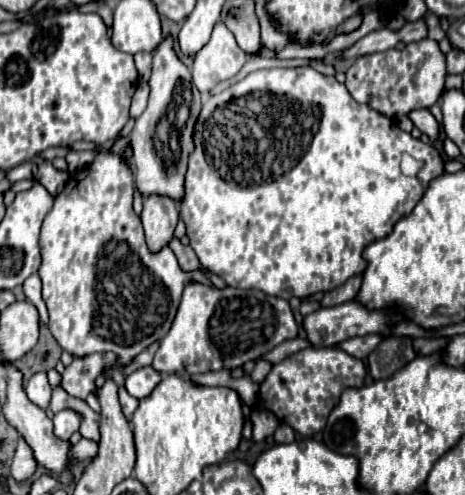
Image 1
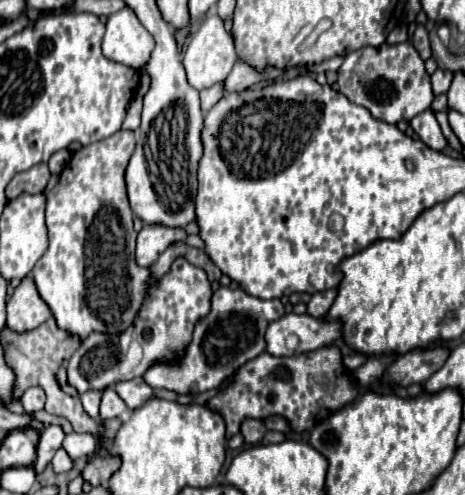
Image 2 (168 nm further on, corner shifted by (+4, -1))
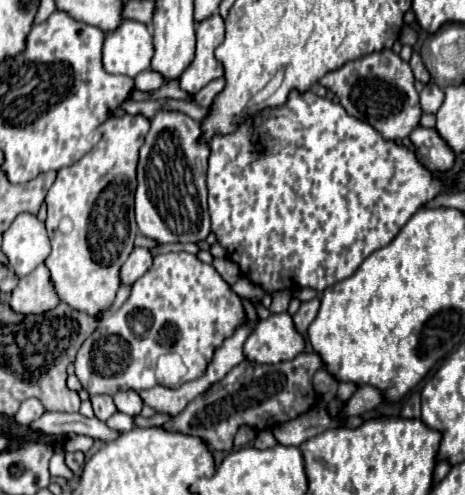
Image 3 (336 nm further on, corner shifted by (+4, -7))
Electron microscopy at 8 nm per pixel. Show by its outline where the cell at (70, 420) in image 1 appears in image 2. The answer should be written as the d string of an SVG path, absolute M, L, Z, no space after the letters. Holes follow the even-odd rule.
M50 424L48 428L44 428L44 432L40 434L40 442L38 442L38 458L34 462L36 472L42 472L46 464L50 464L52 456L56 454L56 450L62 446L64 440L64 430L58 424Z

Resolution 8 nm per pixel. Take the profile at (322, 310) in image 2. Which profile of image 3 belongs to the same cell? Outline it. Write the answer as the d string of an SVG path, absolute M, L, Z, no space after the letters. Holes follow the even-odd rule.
M312 298L312 300L308 300L308 302L302 302L302 306L298 308L298 312L292 316L294 328L296 328L298 334L302 334L302 336L306 334L306 328L308 328L308 324L314 320L318 308L320 308L320 300L318 300L318 298Z

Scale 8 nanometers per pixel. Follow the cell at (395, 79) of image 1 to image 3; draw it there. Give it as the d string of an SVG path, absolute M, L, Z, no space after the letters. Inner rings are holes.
M392 50L374 52L360 60L348 62L338 70L328 72L320 84L338 96L340 104L350 116L368 122L386 140L406 138L420 122L422 112L418 92L414 90L414 74L410 64Z

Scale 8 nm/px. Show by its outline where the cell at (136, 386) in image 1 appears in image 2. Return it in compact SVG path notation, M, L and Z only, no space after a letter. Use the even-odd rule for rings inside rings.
M132 378L128 382L118 382L114 386L114 390L118 392L118 396L126 402L126 406L130 410L140 408L148 398L152 398L154 390L142 380L142 378Z

